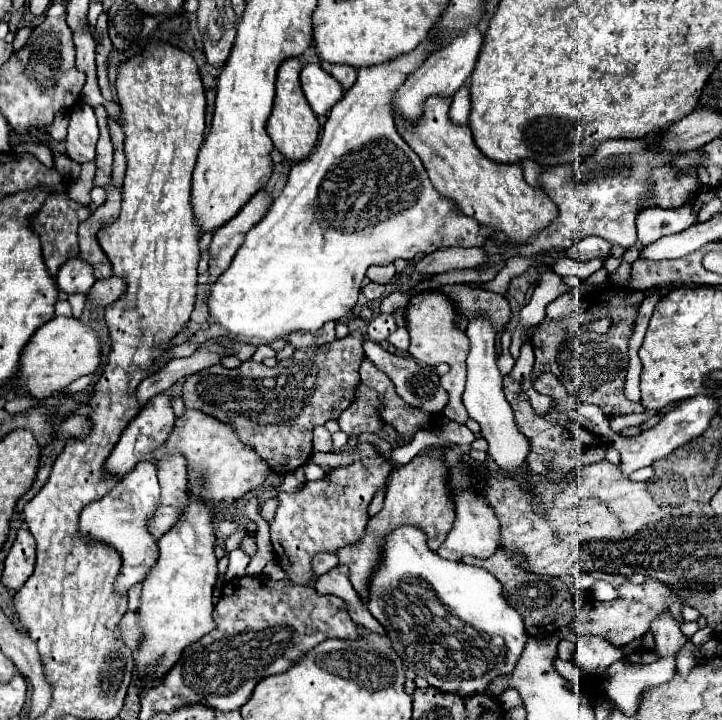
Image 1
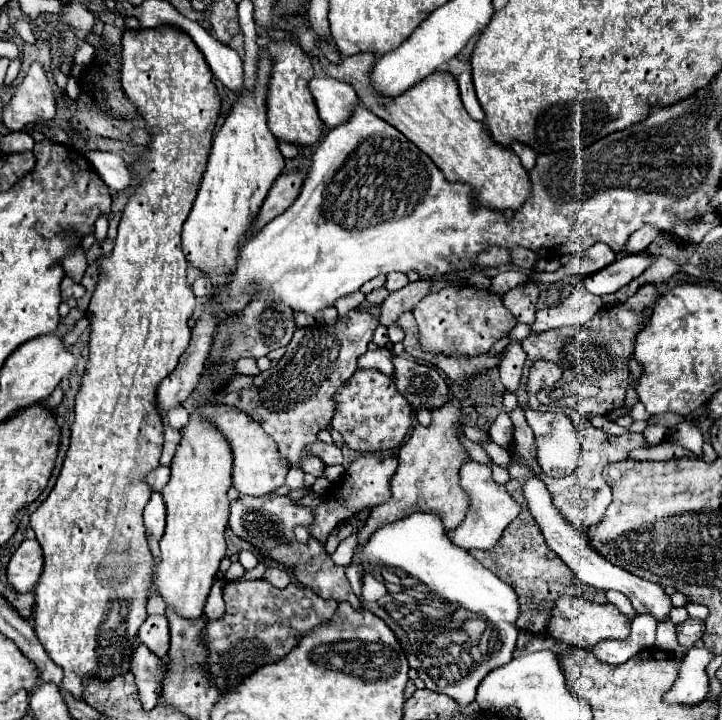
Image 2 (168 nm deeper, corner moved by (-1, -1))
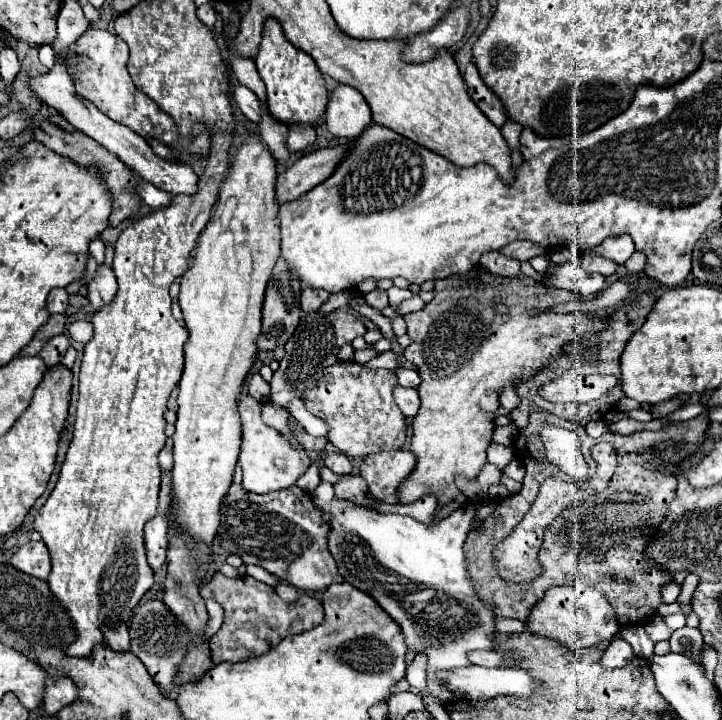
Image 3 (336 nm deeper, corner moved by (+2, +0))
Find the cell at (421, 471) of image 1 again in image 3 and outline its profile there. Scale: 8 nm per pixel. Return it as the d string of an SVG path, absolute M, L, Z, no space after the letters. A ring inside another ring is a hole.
M477 266L465 274L455 274L455 276L449 276L449 278L443 278L443 280L437 280L435 282L435 298L419 312L411 312L411 314L405 314L405 322L407 322L407 334L411 336L411 344L405 348L405 358L409 362L413 362L417 366L417 370L421 372L421 386L419 386L419 396L421 396L421 408L413 420L413 438L411 438L411 452L415 454L417 458L417 464L415 464L415 470L409 474L409 478L405 478L399 486L397 486L397 500L401 504L413 504L415 500L419 500L421 496L425 494L433 494L439 502L437 502L437 512L435 512L435 520L443 520L447 518L451 512L455 512L457 508L463 508L469 500L467 496L457 488L455 484L455 476L461 474L465 476L467 480L473 480L481 468L485 466L487 462L487 446L491 444L491 436L493 436L493 422L491 418L495 416L497 408L499 408L499 388L503 384L517 384L519 380L527 380L529 376L533 376L539 368L543 368L559 350L563 344L571 342L571 340L579 340L587 334L595 334L599 328L603 328L603 320L589 320L585 318L581 312L573 312L573 314L555 314L555 312L541 312L537 316L527 316L525 314L525 308L547 308L547 306L553 306L553 304L559 304L559 302L569 302L569 292L567 290L559 290L559 288L553 288L553 286L543 286L543 284L537 284L535 280L527 278L521 274L521 278L503 278L503 276L495 276L491 272L487 272L485 268ZM497 304L507 304L509 306L509 314L499 314L495 310Z

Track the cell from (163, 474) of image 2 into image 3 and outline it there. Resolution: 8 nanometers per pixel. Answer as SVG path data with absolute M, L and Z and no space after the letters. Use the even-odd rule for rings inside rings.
M171 438L165 442L163 450L159 452L159 468L161 468L161 472L163 472L163 474L171 472L171 468L173 468L173 456L171 456Z

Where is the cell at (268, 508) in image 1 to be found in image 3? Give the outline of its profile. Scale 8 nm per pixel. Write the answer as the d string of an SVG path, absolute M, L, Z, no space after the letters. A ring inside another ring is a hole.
M345 474L345 476L339 476L339 478L341 480L335 482L335 498L351 500L353 504L359 504L359 506L371 506L371 504L379 502L367 492L367 484L361 476Z

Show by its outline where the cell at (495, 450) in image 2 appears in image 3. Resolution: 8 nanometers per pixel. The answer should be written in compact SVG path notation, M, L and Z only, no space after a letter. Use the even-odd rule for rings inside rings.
M513 458L513 460L503 468L501 474L507 476L507 478L513 478L513 480L517 480L517 482L521 482L523 476L525 476L525 468L523 468L523 464L521 464L519 460Z

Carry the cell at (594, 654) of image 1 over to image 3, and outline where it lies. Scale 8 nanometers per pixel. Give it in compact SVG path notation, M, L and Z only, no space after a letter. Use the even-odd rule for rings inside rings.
M613 640L605 650L603 650L603 656L601 656L601 666L603 668L621 668L625 664L629 664L631 660L635 658L633 654L633 648L629 642L625 640Z

